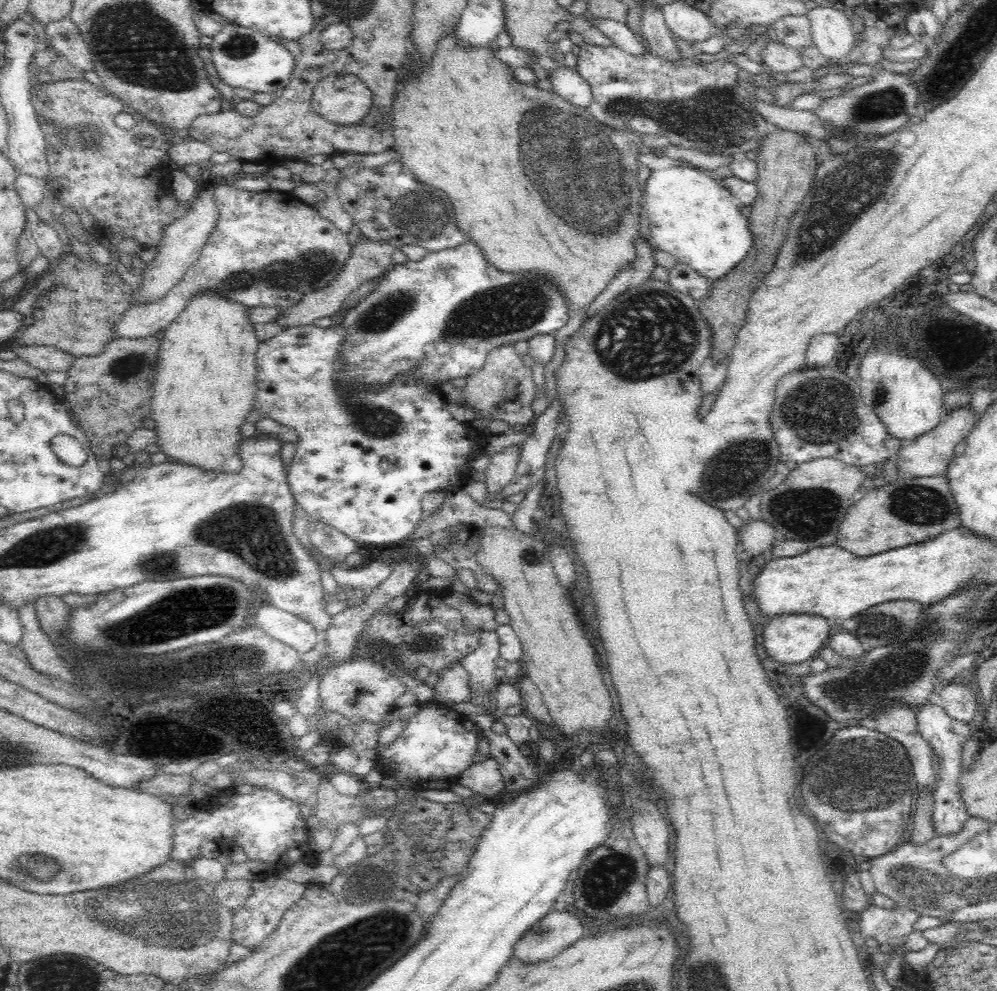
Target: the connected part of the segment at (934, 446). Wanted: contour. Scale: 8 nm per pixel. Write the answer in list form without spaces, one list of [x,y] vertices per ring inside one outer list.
[[[970,403],[966,406],[952,408],[950,412],[945,412],[938,426],[934,426],[932,430],[920,434],[910,446],[904,446],[898,451],[897,467],[899,472],[902,475],[904,472],[910,472],[912,476],[944,475],[950,460],[954,458],[954,447],[970,434],[979,416]]]

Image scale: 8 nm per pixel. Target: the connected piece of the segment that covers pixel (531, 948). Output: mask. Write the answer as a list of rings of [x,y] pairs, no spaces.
[[[552,908],[516,942],[514,958],[522,962],[542,962],[560,954],[564,948],[580,940],[584,926],[578,916]]]

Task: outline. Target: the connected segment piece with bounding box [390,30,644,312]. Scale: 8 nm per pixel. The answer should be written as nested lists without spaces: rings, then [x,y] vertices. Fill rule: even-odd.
[[[454,30],[450,34],[446,34],[438,44],[438,50],[432,56],[432,62],[420,74],[408,77],[406,82],[398,83],[398,92],[392,102],[393,120],[390,122],[395,140],[393,148],[416,180],[446,193],[454,211],[456,227],[466,236],[467,240],[471,240],[480,247],[480,252],[484,255],[488,265],[492,265],[494,269],[500,268],[502,272],[510,272],[510,274],[518,274],[518,272],[546,274],[552,280],[556,280],[556,284],[562,278],[562,284],[558,284],[558,286],[560,286],[560,293],[564,294],[565,302],[568,302],[567,306],[570,306],[570,311],[582,311],[582,308],[586,308],[598,294],[602,294],[602,290],[610,284],[610,280],[620,270],[627,269],[635,261],[634,241],[639,237],[639,220],[644,202],[644,190],[640,188],[638,182],[639,166],[641,165],[639,162],[640,146],[642,145],[641,135],[637,132],[631,132],[631,130],[620,130],[602,124],[592,119],[586,108],[570,105],[556,93],[539,90],[532,84],[518,82],[517,79],[512,77],[511,68],[497,60],[493,54],[494,45],[486,48],[463,50],[457,48]]]

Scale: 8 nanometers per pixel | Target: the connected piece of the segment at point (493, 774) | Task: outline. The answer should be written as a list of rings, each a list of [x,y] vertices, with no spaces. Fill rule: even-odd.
[[[493,757],[462,770],[457,776],[456,785],[470,788],[473,794],[479,794],[484,798],[496,798],[498,794],[506,791],[498,763]]]

